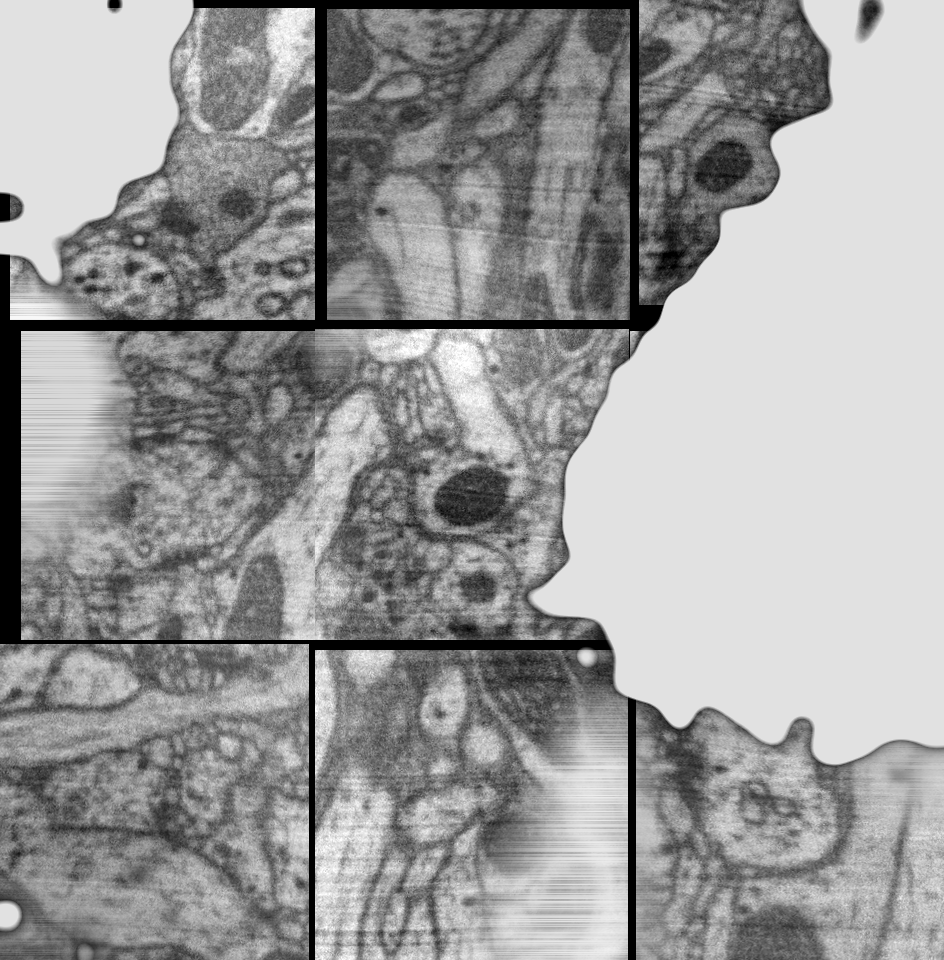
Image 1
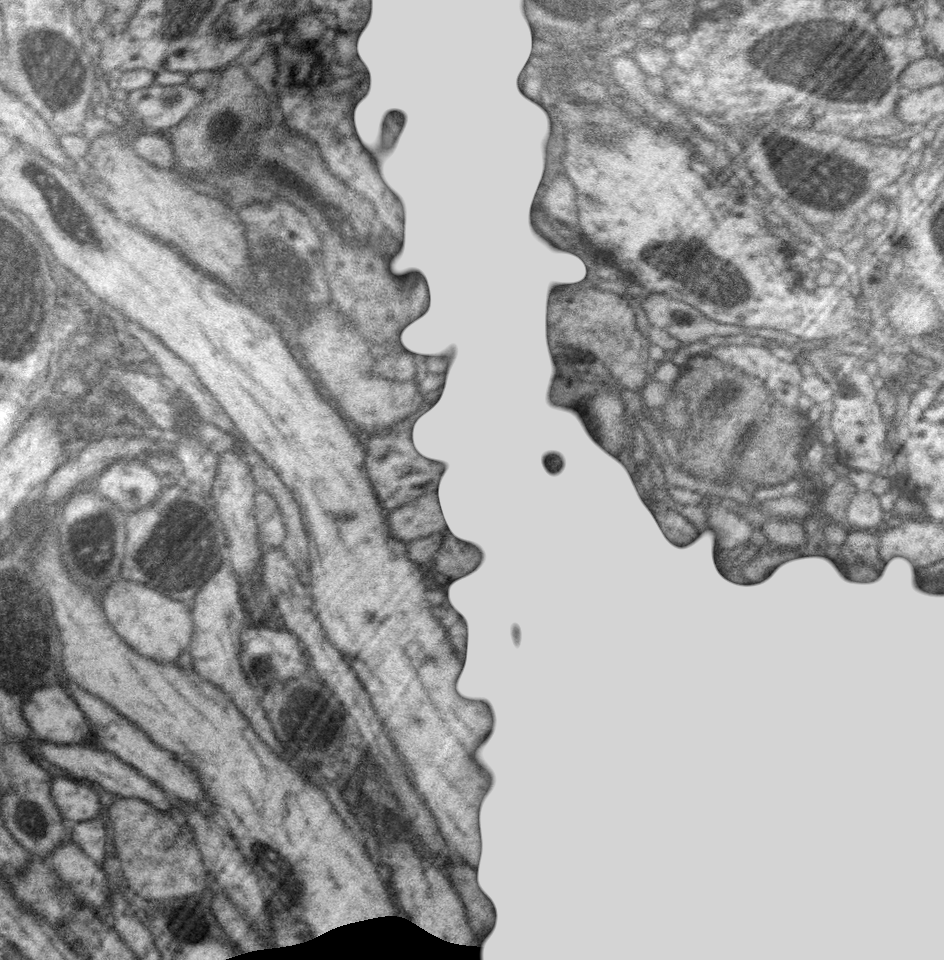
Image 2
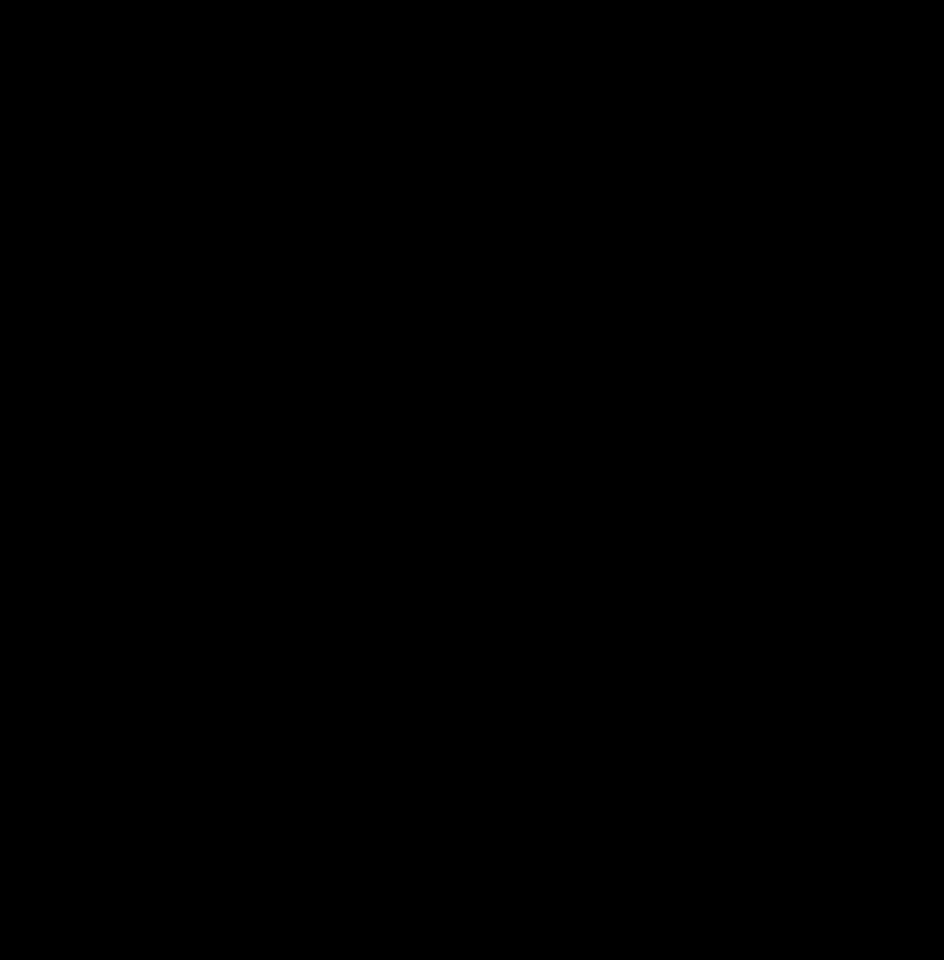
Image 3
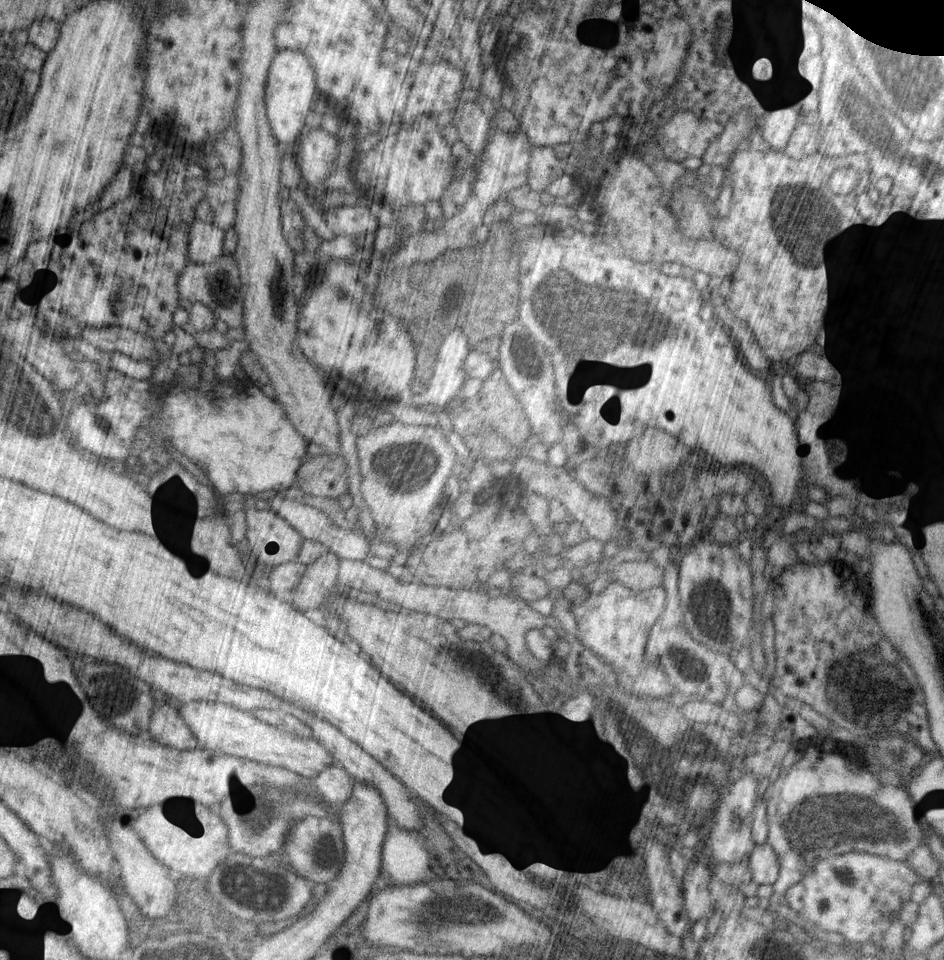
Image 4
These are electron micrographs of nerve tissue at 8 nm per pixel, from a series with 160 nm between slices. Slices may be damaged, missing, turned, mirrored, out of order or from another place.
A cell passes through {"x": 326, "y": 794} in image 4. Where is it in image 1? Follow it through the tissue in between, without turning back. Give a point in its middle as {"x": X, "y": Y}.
{"x": 425, "y": 865}

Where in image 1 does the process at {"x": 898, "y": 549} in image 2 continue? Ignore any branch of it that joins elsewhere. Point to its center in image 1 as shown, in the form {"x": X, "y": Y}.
{"x": 85, "y": 677}

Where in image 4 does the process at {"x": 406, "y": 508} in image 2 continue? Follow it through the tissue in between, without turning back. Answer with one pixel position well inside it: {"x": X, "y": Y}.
{"x": 319, "y": 580}

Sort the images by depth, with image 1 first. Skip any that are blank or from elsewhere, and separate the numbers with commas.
1, 4, 2

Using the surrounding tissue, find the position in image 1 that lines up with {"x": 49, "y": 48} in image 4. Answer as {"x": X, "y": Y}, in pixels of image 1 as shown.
{"x": 123, "y": 947}

